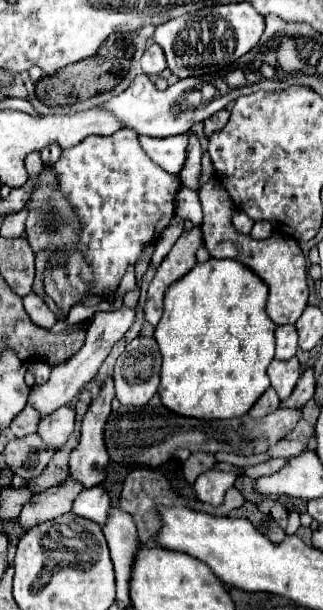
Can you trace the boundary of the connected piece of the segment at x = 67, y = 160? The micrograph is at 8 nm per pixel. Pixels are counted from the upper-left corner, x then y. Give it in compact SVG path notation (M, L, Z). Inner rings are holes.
M132 128L112 136L88 136L74 148L62 152L54 164L60 190L74 204L82 222L80 250L94 268L94 290L112 290L126 268L136 264L142 248L154 244L174 216L174 196L180 180L154 164L138 142Z

